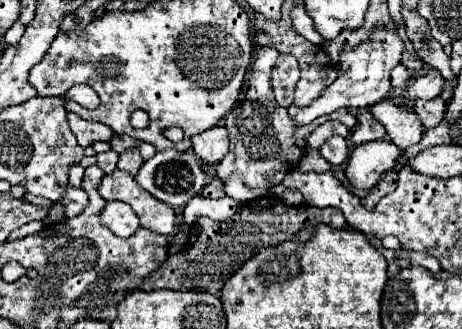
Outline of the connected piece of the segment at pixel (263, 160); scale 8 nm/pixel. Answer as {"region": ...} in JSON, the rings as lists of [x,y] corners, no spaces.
{"region":[[[256,48],[244,100],[238,102],[232,108],[232,112],[224,118],[224,126],[230,132],[230,152],[224,156],[220,164],[216,164],[216,176],[222,180],[238,176],[244,180],[248,188],[254,190],[270,190],[282,184],[288,170],[294,170],[300,158],[306,154],[306,140],[316,126],[324,124],[326,120],[340,120],[350,130],[356,126],[356,116],[348,108],[340,108],[328,116],[320,116],[316,122],[308,126],[296,126],[288,116],[286,108],[276,104],[270,86],[270,72],[278,56],[280,54],[274,48]]]}

